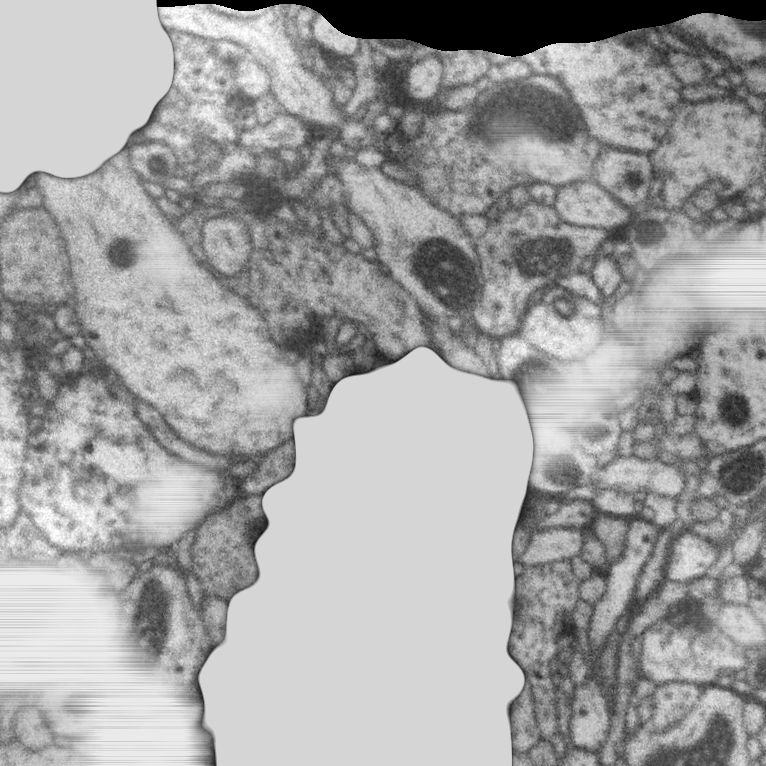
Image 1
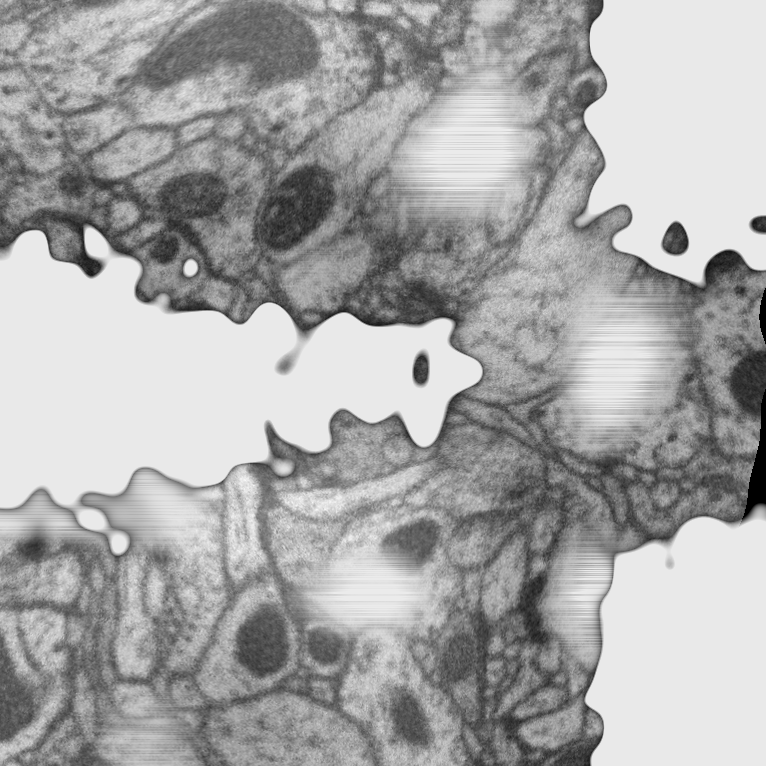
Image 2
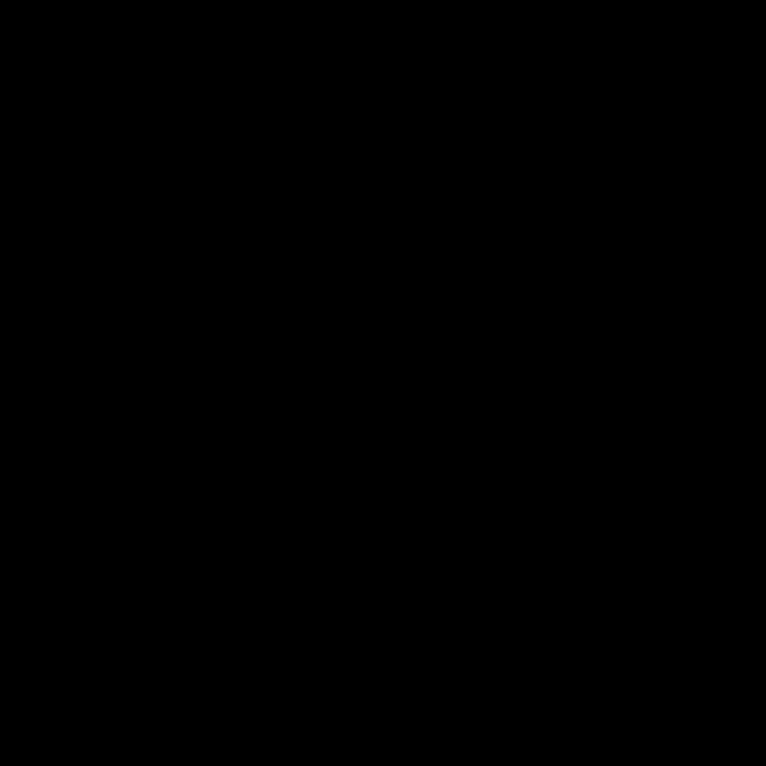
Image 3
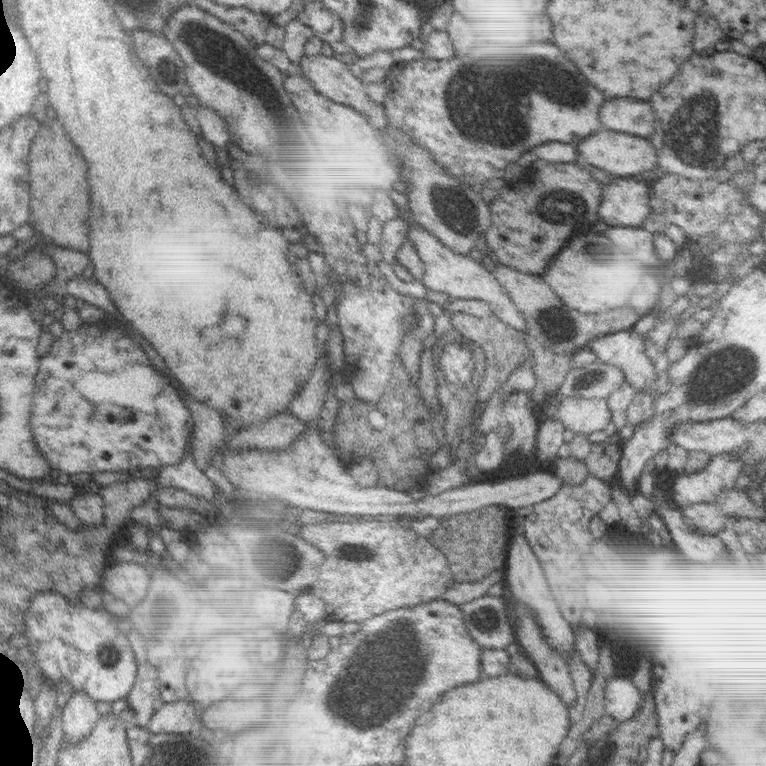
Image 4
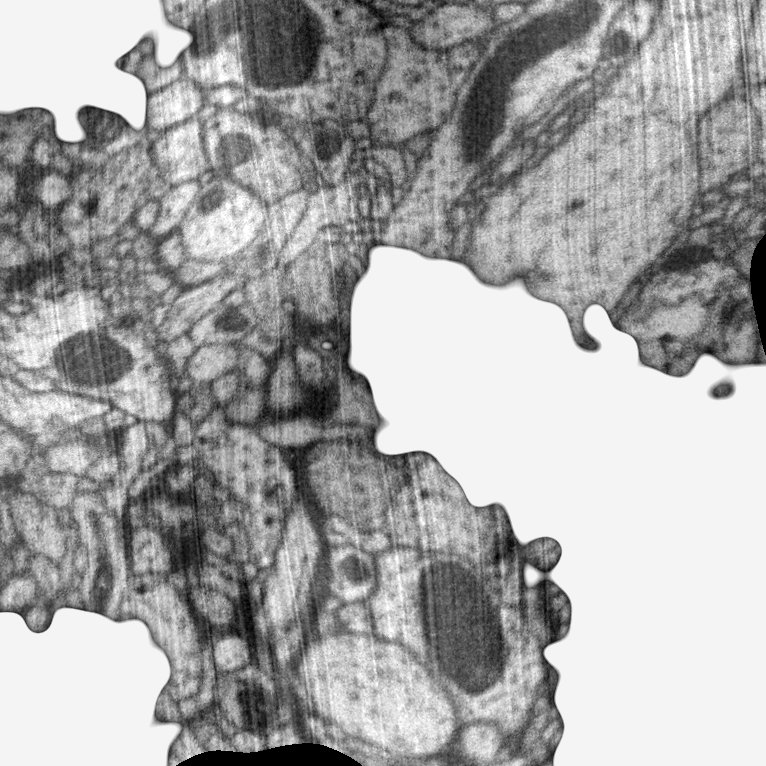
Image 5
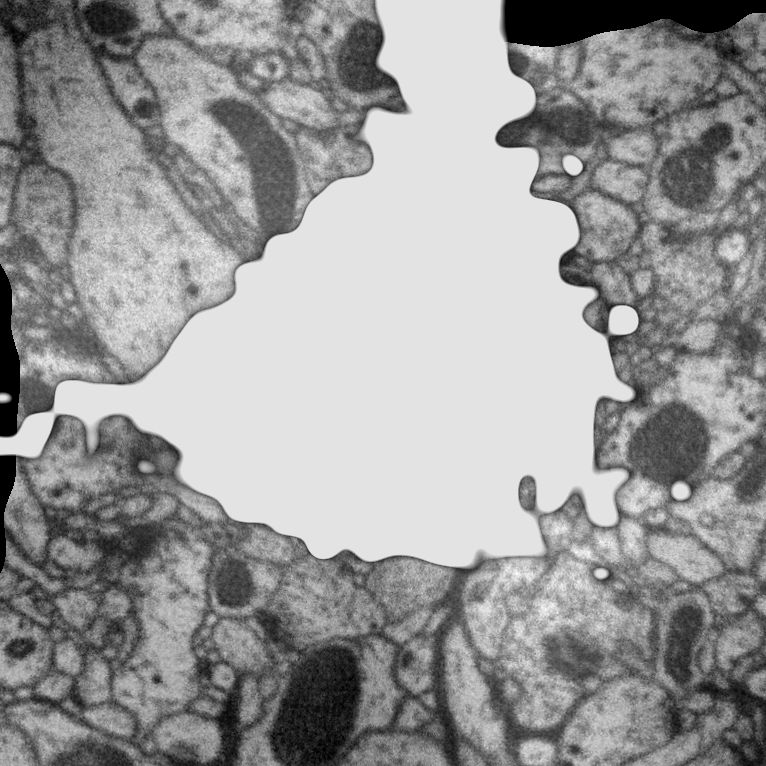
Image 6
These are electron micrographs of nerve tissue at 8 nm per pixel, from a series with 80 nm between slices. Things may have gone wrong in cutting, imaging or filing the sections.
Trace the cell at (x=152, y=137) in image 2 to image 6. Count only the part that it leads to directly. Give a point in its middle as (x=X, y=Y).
(x=623, y=182)

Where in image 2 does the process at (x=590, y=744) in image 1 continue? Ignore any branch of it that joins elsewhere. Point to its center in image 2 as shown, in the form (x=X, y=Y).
(x=134, y=646)

